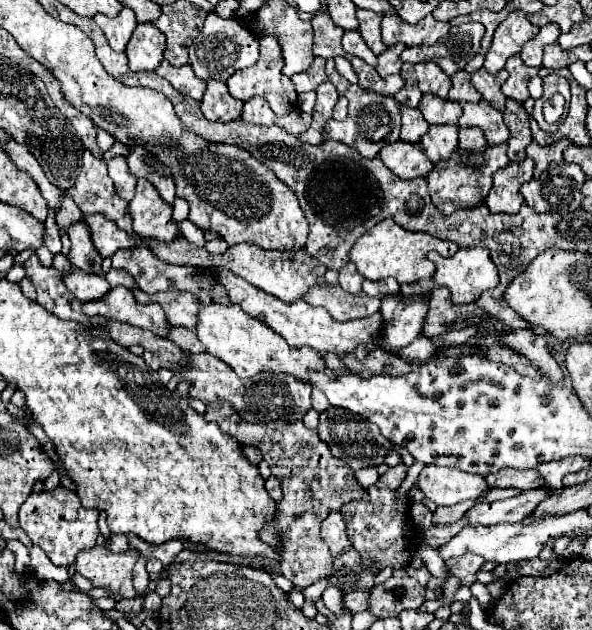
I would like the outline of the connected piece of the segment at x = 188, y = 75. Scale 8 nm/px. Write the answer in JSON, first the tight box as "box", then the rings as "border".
{"box":[156,60,206,100],"border":[[[162,60],[160,66],[156,68],[156,74],[160,78],[166,78],[180,94],[186,94],[186,96],[190,96],[194,100],[200,100],[204,90],[206,90],[206,82],[196,78],[190,64],[184,64],[184,66],[178,68],[178,66],[172,66],[166,60]]]}

